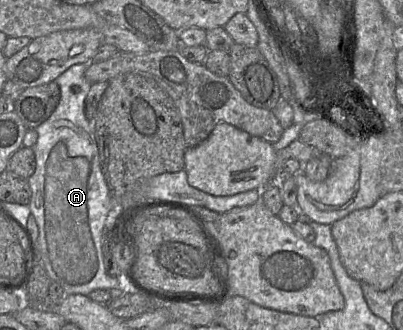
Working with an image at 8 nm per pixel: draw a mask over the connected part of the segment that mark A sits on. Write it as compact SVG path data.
M76 64L68 68L55 82L60 88L60 100L50 117L35 128L38 138L32 150L35 155L35 170L27 179L30 189L28 206L38 227L38 249L47 276L58 283L66 295L80 294L88 296L96 289L109 290L119 288L127 292L126 280L109 275L106 272L102 244L105 233L111 228L115 216L123 210L102 174L98 149L93 136L93 124L85 117L85 98L90 83L85 77L88 64Z

